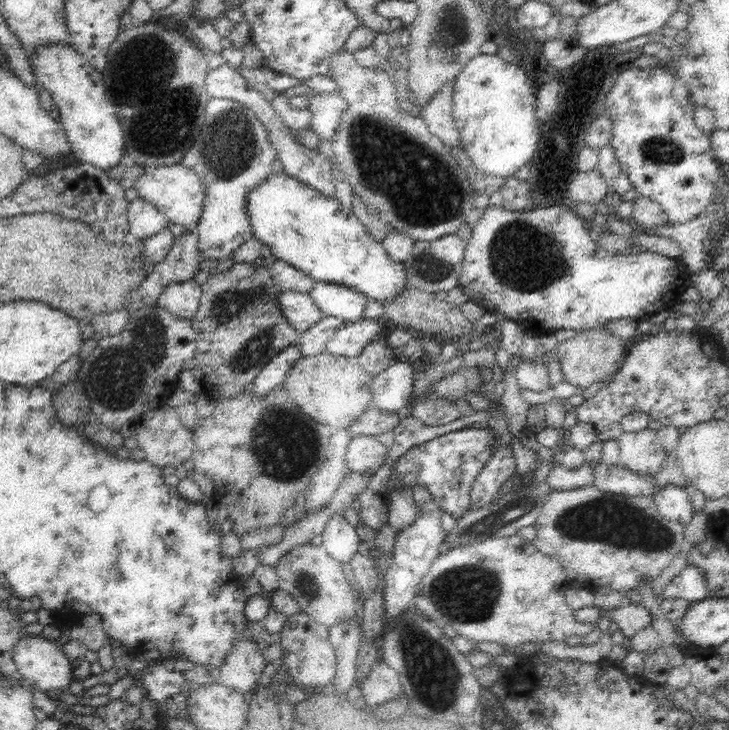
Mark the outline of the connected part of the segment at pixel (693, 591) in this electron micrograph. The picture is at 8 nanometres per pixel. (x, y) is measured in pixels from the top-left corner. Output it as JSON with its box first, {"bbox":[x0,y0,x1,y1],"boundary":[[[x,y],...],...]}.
{"bbox":[660,565,708,602],"boundary":[[[688,565],[682,572],[664,588],[660,599],[681,598],[690,602],[701,601],[708,598],[706,575],[696,568]]]}

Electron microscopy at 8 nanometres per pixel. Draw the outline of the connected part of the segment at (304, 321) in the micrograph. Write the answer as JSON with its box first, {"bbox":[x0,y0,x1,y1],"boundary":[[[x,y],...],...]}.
{"bbox":[277,291,324,333],"boundary":[[[284,291],[277,296],[277,300],[280,313],[284,313],[288,324],[292,324],[300,333],[306,332],[307,328],[314,326],[324,317],[309,293]]]}

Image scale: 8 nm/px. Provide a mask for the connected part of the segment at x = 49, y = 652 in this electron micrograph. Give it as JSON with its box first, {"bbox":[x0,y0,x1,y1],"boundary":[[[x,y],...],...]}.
{"bbox":[13,633,73,692],"boundary":[[[25,633],[14,648],[13,662],[27,685],[45,692],[62,691],[73,682],[71,661],[62,648],[56,641]]]}

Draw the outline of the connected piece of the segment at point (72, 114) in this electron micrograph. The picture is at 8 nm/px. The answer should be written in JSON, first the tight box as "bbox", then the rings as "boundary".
{"bbox":[31,44,125,171],"boundary":[[[64,44],[42,46],[34,54],[31,68],[37,84],[44,86],[52,96],[59,111],[59,124],[64,127],[71,152],[80,163],[87,163],[104,171],[122,164],[125,154],[125,134],[120,124],[122,112],[114,110],[110,101],[106,102],[101,72],[94,69],[84,56]]]}

